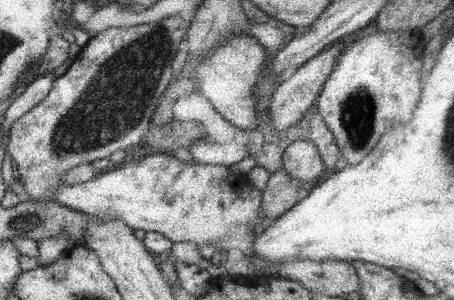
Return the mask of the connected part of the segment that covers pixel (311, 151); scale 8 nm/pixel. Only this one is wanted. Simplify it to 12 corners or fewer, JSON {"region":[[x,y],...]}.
{"region":[[308,139],[291,142],[283,170],[300,186],[312,186],[325,170]]}

